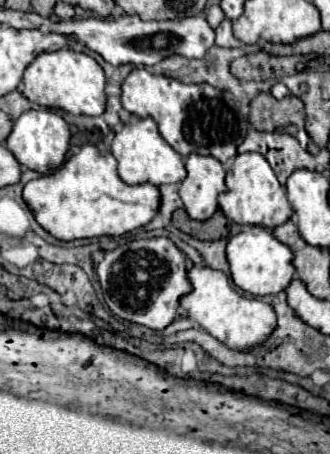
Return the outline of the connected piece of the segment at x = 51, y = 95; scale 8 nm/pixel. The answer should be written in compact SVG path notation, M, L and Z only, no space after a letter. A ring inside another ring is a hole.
M58 49L50 53L40 53L24 71L22 95L44 107L64 109L72 115L92 115L98 117L104 113L106 95L104 95L104 71L102 67L86 53L74 53L70 49Z

